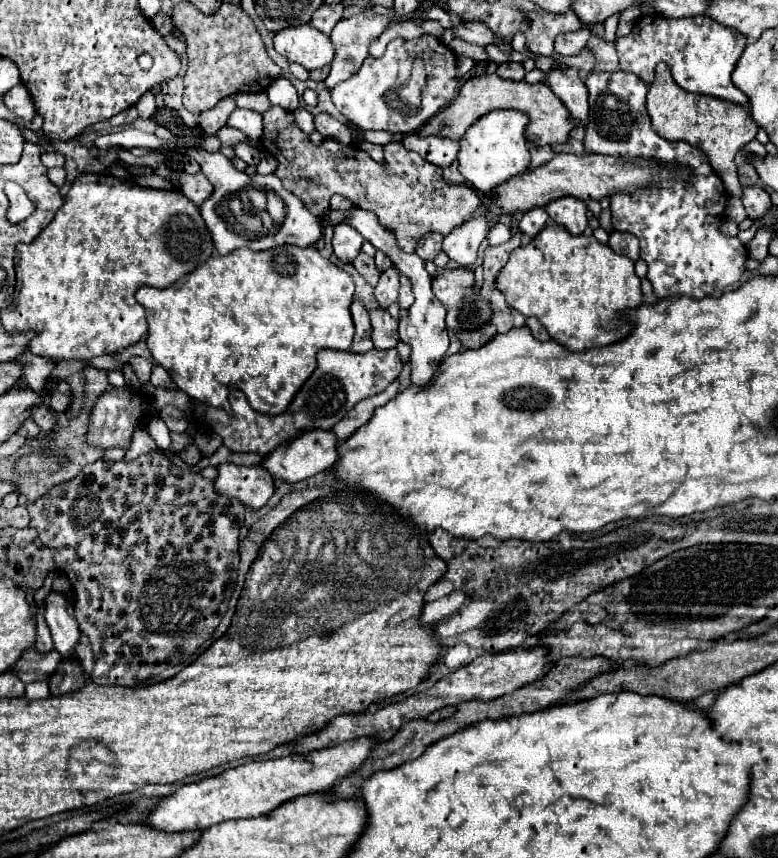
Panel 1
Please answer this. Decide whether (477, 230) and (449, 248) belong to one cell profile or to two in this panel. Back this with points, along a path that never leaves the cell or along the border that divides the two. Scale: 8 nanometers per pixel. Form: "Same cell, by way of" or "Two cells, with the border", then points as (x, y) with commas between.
Same cell, by way of (455, 238)

